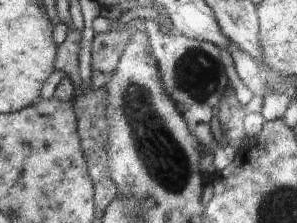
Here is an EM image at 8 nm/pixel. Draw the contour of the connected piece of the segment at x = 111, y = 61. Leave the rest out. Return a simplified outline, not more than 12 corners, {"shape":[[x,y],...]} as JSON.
{"shape":[[134,29],[94,34],[92,70],[112,73]]}

